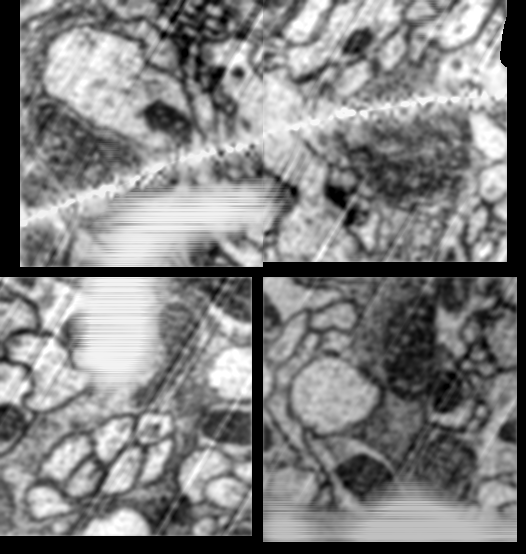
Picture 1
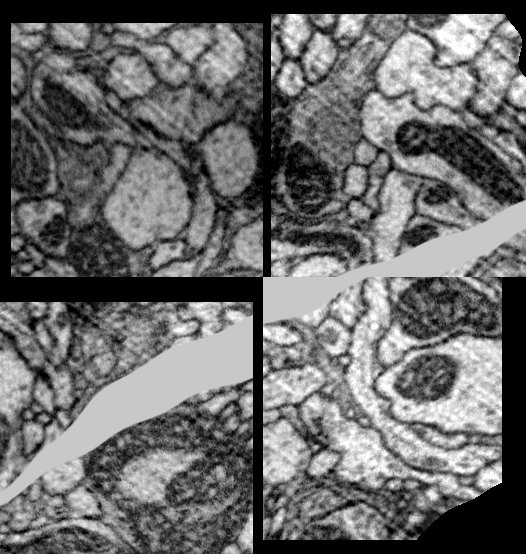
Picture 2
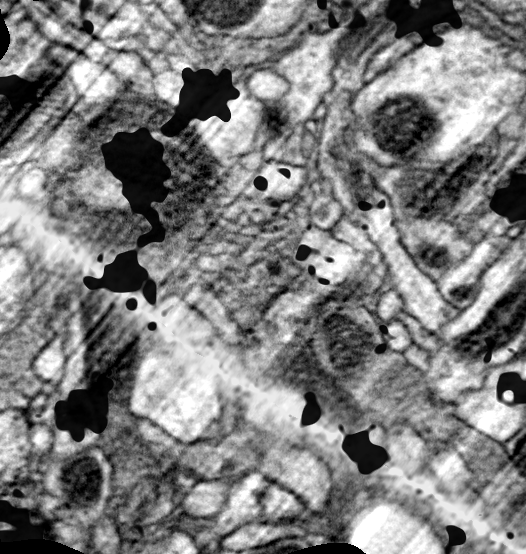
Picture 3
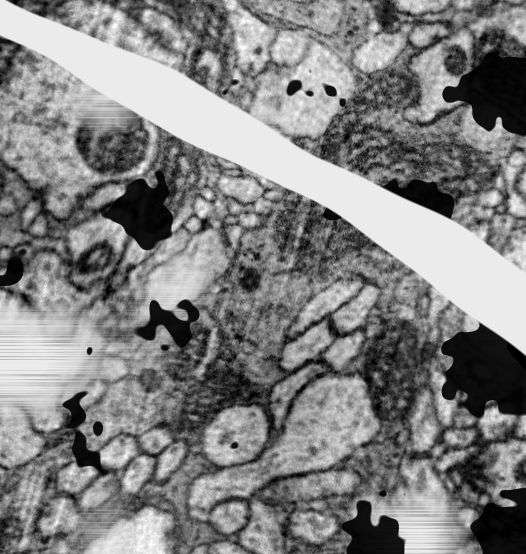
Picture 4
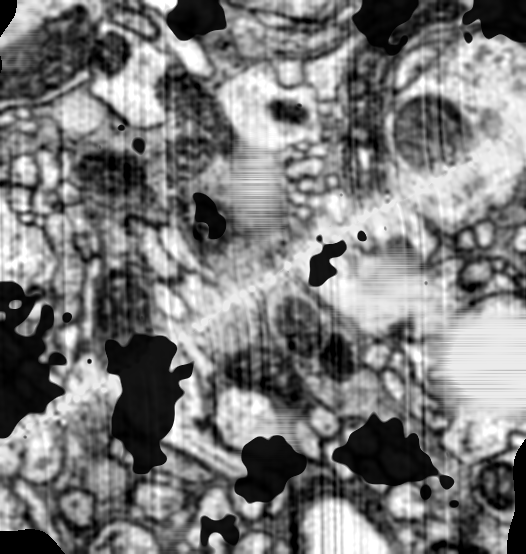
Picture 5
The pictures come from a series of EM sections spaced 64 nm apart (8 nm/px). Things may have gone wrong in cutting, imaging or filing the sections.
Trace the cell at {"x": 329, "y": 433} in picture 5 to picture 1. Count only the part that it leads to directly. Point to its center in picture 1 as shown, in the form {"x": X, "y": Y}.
{"x": 150, "y": 428}

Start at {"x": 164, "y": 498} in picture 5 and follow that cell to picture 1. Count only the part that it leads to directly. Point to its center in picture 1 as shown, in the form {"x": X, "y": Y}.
{"x": 296, "y": 488}

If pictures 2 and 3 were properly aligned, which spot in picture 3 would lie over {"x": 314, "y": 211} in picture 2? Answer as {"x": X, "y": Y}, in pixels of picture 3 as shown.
{"x": 345, "y": 321}

